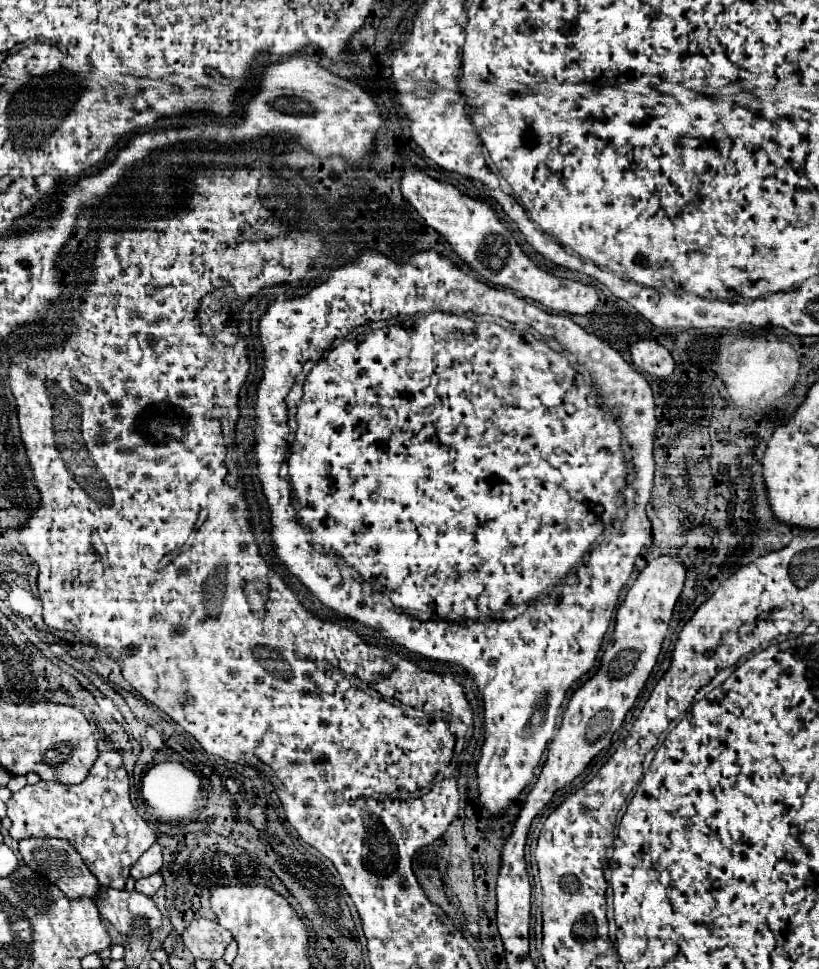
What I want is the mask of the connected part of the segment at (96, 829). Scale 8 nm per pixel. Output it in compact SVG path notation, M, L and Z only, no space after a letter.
M101 752L95 760L89 776L81 784L57 784L57 782L39 782L35 786L25 786L11 796L7 802L7 816L11 818L9 836L13 840L25 838L59 838L61 834L77 834L77 852L81 854L87 868L97 876L101 886L123 890L129 878L131 866L139 860L139 856L157 842L155 830L135 812L129 800L129 778L123 768L119 752Z

